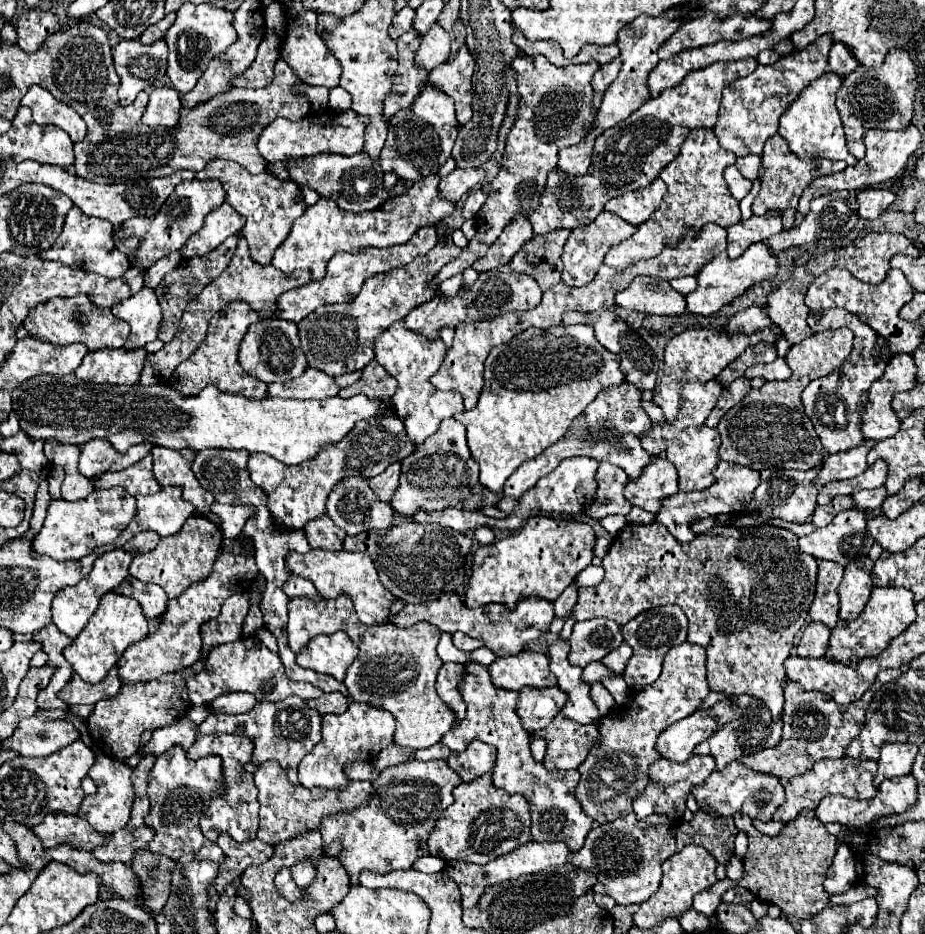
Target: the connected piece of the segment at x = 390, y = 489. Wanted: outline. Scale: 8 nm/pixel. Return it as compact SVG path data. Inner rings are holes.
M391 463L381 475L369 479L369 487L377 493L381 501L389 503L399 487L399 475L401 475L401 463Z

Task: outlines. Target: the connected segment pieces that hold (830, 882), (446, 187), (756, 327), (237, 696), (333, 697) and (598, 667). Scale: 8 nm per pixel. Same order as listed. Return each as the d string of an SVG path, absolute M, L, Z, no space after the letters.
M839 845L837 855L827 871L824 880L824 889L829 891L829 895L835 893L845 893L847 889L853 887L855 881L855 861L853 861L853 853L847 845Z
M477 167L455 169L451 175L443 177L439 183L439 195L453 203L459 203L469 191L481 187L485 181L485 171Z
M749 307L737 315L733 315L727 323L727 331L729 333L735 333L735 331L741 331L741 333L753 333L753 331L761 331L765 327L771 325L771 319L765 315L765 309L763 307Z
M229 693L229 695L221 695L217 697L213 703L211 703L211 713L243 713L243 711L249 711L253 705L257 703L255 695L249 695L249 693Z
M329 693L329 695L321 695L319 699L309 699L307 705L315 711L319 711L321 715L329 715L329 713L345 713L349 699L341 693Z
M595 661L595 663L589 663L587 667L585 667L585 671L583 671L583 679L587 681L587 683L595 683L595 681L603 681L605 677L609 675L609 671L607 671L607 667L601 663L601 661Z

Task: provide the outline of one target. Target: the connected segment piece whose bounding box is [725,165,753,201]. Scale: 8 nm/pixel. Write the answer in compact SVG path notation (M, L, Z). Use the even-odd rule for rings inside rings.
M731 165L731 167L725 171L725 181L727 181L727 185L729 185L731 195L733 195L737 201L741 201L741 199L751 191L751 187L753 187L753 183L751 183L749 179L745 179L745 177L737 171L735 165Z

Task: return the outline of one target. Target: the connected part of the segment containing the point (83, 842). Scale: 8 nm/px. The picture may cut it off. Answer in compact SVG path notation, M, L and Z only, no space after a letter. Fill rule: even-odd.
M49 813L31 831L41 839L45 849L51 849L61 843L69 843L77 849L93 851L95 847L105 843L105 835L95 831L89 823L85 823L85 819L77 815Z

